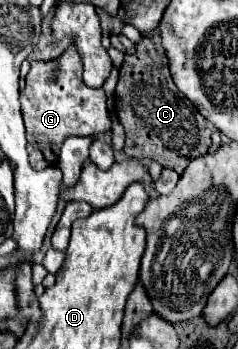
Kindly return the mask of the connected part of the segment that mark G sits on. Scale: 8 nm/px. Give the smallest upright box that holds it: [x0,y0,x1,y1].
[20,45,110,169]

